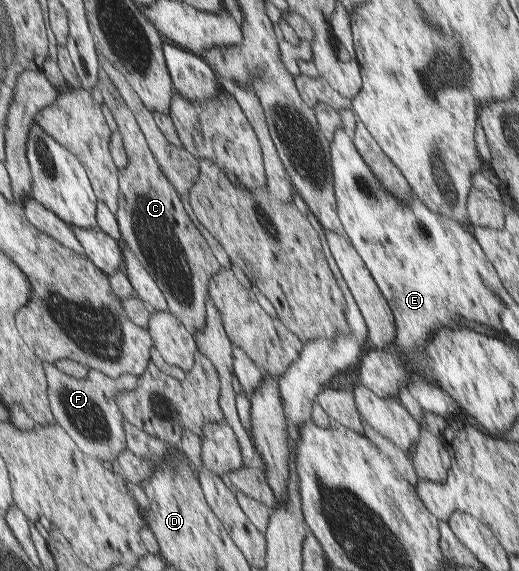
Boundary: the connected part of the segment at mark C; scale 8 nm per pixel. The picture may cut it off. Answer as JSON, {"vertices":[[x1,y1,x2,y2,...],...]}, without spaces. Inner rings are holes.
{"vertices":[[103,68,97,88,103,94,104,104,113,113,129,160,127,167,120,169,121,196,116,214,122,230,122,243,133,249,157,281,167,297,169,311,198,336,207,326,209,280,221,270,221,264,191,220,178,190,160,167,135,115]]}

